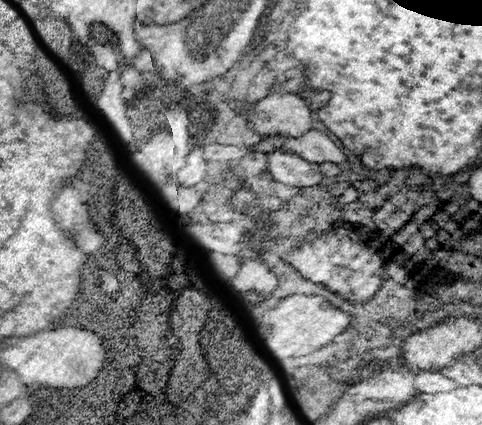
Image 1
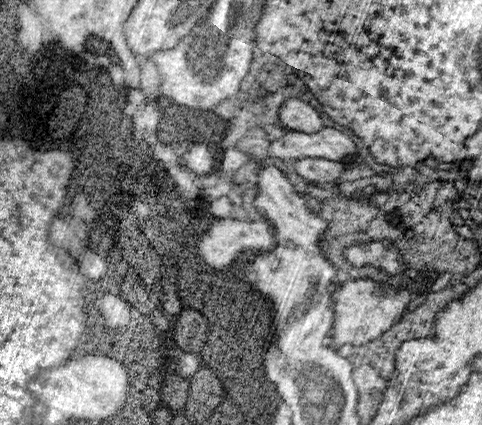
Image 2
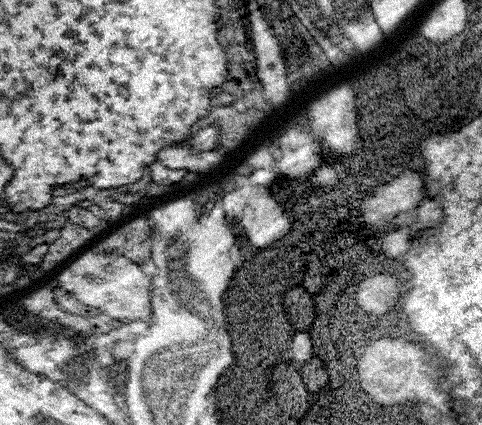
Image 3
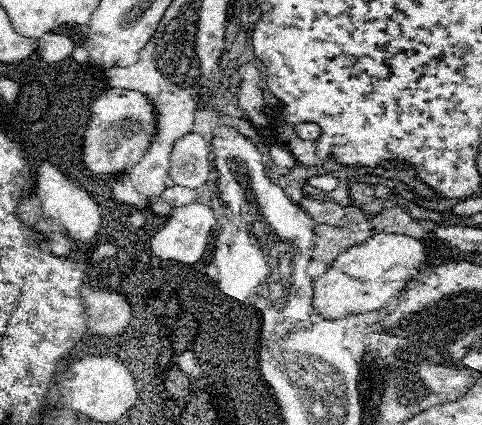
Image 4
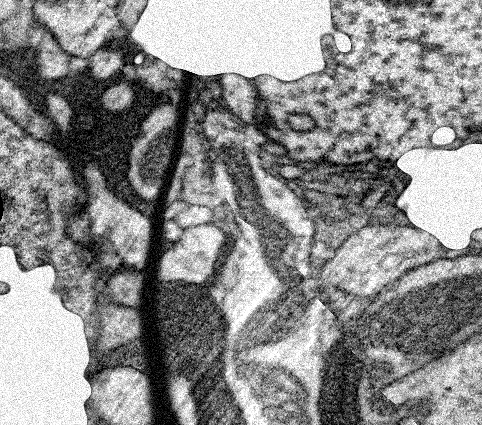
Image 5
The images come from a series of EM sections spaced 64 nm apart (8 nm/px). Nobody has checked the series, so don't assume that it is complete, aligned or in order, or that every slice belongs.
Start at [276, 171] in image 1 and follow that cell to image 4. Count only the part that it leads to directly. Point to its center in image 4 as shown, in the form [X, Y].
[281, 157]

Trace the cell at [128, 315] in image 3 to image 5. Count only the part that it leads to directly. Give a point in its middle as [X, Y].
[366, 264]

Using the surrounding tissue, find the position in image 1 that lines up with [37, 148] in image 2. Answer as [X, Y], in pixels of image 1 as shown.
[58, 110]

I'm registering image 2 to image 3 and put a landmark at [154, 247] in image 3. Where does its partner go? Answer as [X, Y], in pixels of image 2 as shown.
[334, 262]

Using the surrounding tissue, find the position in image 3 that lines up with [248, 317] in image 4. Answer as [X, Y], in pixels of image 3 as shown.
[241, 299]

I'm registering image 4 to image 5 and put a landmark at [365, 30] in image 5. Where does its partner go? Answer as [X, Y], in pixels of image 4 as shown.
[378, 39]

